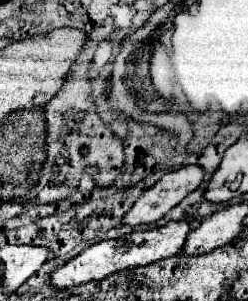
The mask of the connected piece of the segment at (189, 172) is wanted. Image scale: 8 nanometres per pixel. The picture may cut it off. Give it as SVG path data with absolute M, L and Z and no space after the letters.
M187 165L177 171L165 173L153 187L149 187L121 219L123 225L145 225L155 223L165 217L177 203L181 203L191 191L195 191L203 181L203 169L197 165Z

